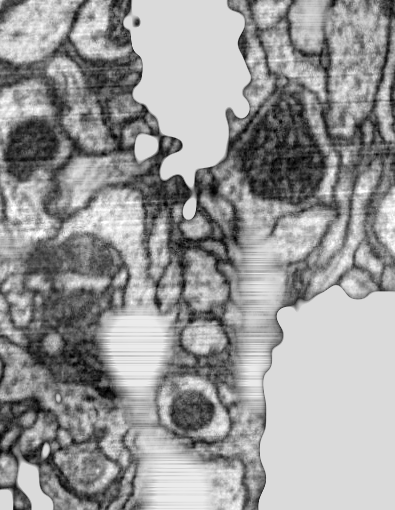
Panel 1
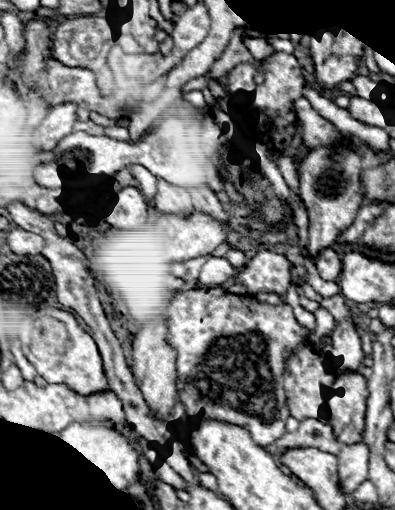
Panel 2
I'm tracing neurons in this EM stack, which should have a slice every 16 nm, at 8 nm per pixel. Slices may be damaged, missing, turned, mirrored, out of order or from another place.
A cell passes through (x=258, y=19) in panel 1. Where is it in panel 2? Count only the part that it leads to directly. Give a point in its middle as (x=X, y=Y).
(x=351, y=462)

